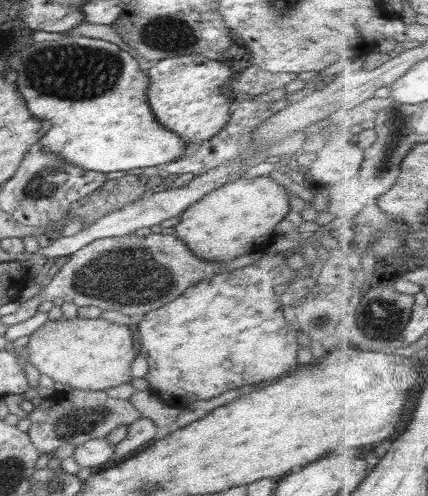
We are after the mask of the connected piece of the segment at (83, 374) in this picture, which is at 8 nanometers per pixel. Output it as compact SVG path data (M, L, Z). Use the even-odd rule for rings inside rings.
M60 317L47 320L35 333L29 336L26 350L29 361L41 374L48 375L57 383L67 383L74 389L85 391L106 390L130 382L133 378L131 364L139 355L138 343L133 327L111 323L103 318Z

